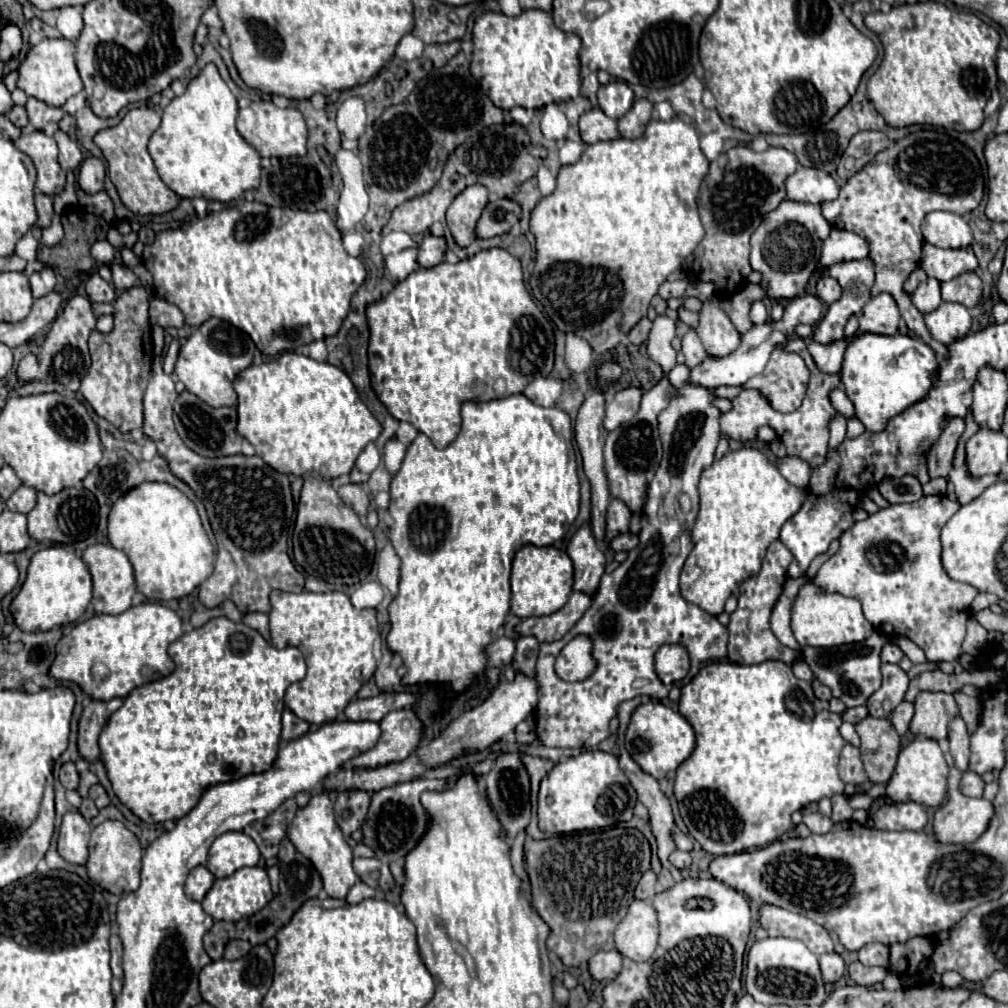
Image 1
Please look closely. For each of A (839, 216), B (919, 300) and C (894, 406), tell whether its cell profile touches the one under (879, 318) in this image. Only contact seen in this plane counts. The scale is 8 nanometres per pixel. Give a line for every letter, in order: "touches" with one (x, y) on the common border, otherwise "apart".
A: touches (893, 298)
B: apart
C: touches (878, 333)

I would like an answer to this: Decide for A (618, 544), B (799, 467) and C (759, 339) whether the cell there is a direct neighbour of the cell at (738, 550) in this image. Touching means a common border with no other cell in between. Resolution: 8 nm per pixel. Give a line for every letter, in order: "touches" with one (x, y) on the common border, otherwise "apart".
A: apart
B: touches (786, 478)
C: touches (692, 548)

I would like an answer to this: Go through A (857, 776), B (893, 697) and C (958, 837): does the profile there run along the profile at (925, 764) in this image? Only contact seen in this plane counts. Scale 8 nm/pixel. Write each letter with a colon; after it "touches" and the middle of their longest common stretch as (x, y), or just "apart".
A: apart
B: apart
C: touches (943, 801)

